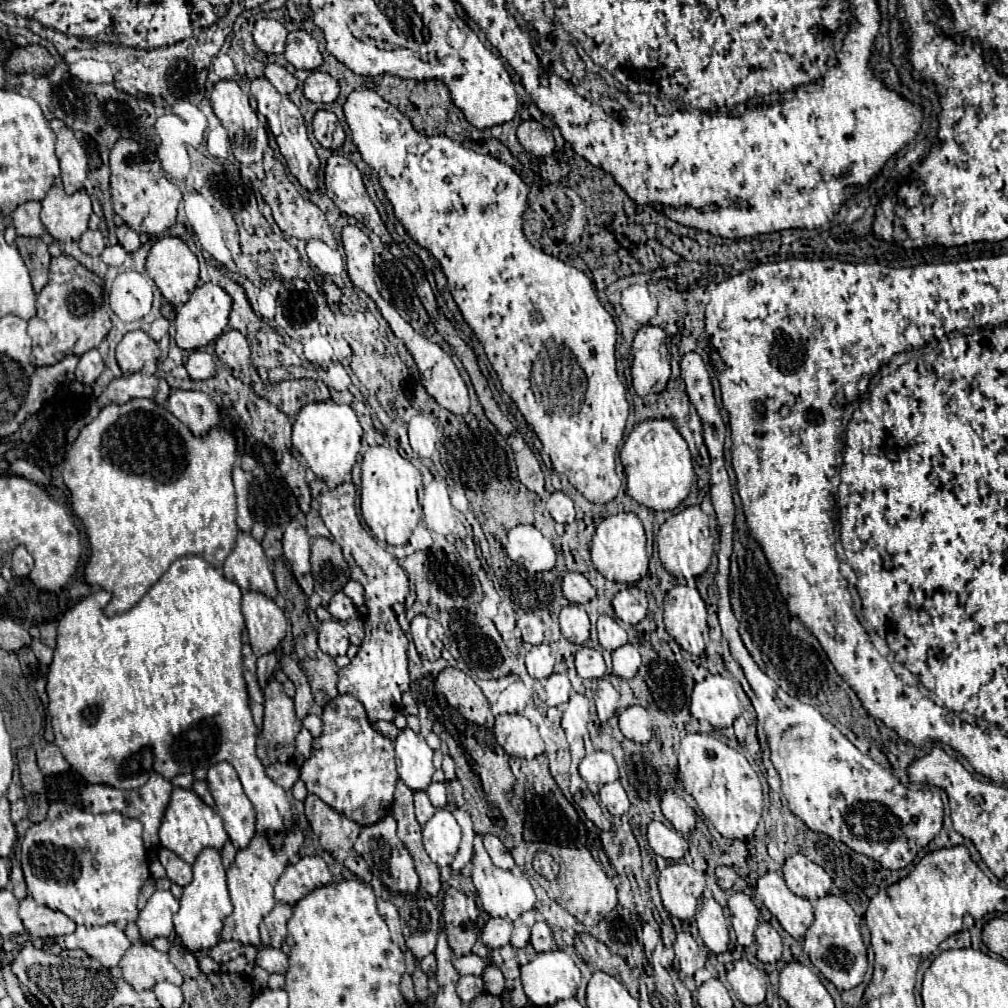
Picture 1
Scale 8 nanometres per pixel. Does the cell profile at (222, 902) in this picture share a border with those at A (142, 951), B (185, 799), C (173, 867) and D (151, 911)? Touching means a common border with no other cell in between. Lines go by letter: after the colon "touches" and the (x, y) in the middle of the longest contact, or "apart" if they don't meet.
A: apart
B: touches (202, 849)
C: touches (191, 877)
D: touches (173, 915)

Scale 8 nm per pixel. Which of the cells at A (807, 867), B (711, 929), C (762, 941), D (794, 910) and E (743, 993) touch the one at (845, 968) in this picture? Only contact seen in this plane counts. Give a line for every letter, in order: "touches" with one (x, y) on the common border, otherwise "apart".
A: touches (821, 897)
B: apart
C: apart
D: touches (811, 923)
E: apart

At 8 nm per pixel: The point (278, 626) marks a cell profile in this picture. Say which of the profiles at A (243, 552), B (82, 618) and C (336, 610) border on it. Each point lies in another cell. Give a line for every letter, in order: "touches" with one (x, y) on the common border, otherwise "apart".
A: touches (261, 591)
B: touches (242, 614)
C: apart

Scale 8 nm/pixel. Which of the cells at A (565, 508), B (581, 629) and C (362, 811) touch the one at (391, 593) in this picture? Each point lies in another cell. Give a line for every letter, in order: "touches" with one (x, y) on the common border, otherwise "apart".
A: apart
B: apart
C: touches (360, 703)

